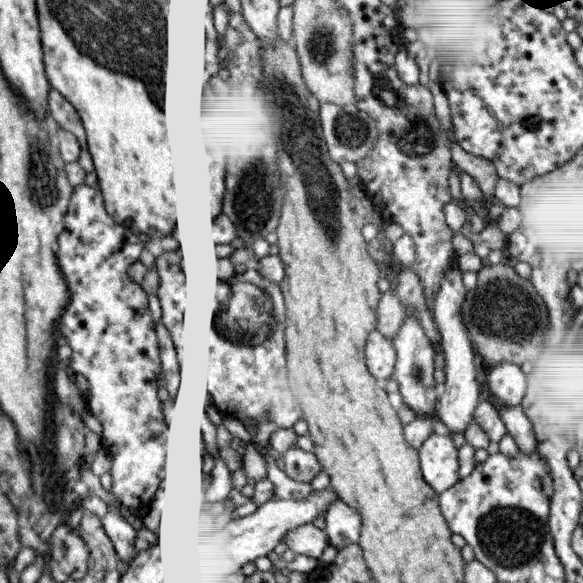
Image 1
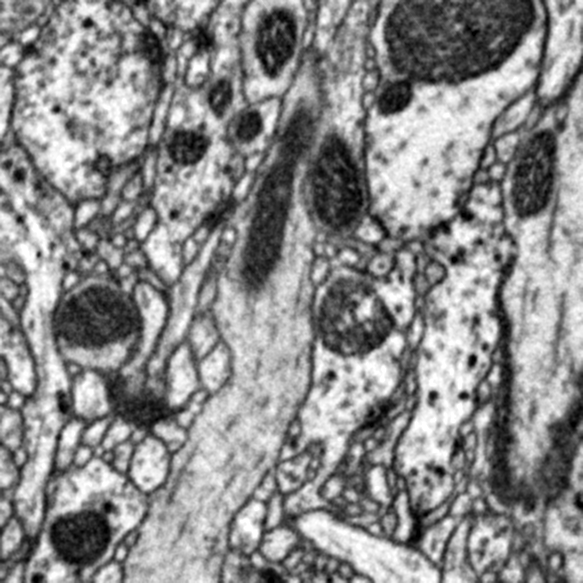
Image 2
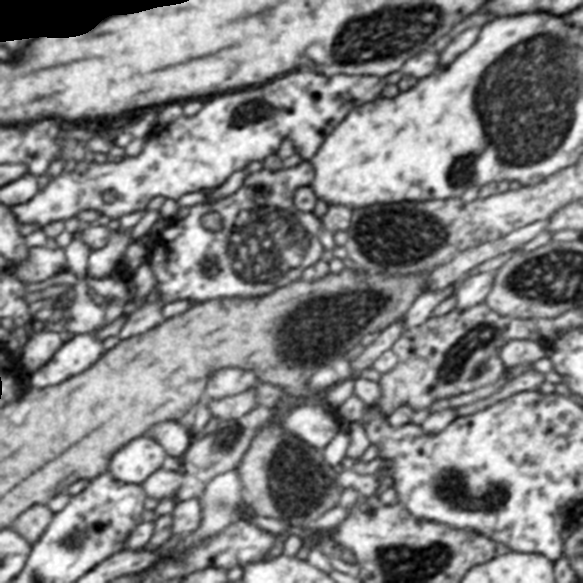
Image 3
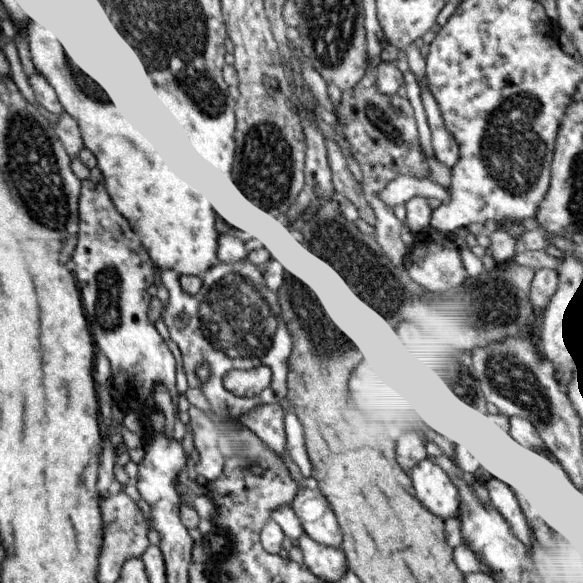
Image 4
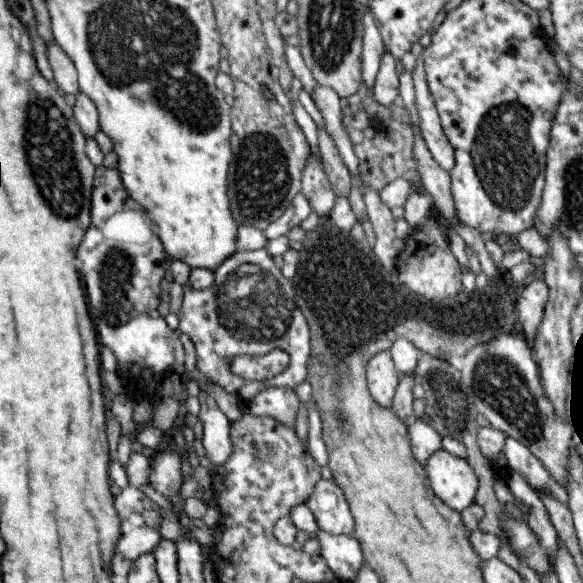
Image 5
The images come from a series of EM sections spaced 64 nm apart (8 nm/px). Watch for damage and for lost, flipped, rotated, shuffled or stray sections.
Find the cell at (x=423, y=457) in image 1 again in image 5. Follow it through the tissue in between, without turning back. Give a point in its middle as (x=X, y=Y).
(x=451, y=478)

